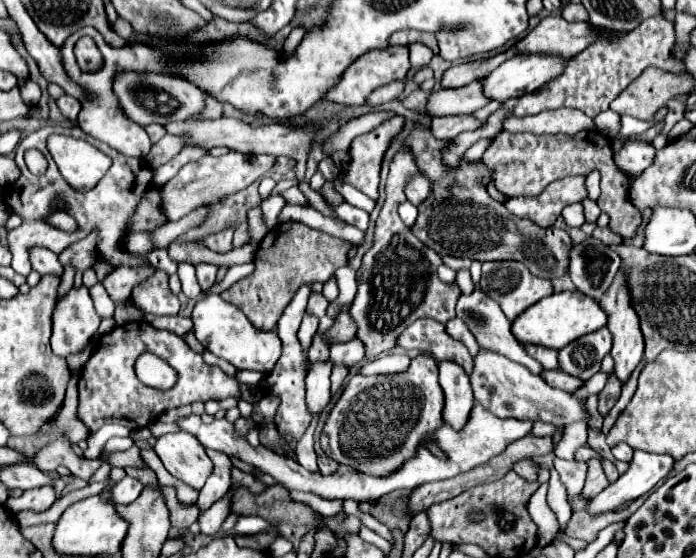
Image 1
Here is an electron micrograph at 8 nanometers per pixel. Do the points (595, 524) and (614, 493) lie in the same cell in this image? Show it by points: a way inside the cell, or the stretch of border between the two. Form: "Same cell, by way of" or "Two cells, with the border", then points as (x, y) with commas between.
Two cells, with the border (587, 498), (586, 509), (587, 512), (593, 516), (603, 515), (604, 513), (609, 513), (610, 511), (617, 511), (625, 507), (629, 503), (636, 502)

